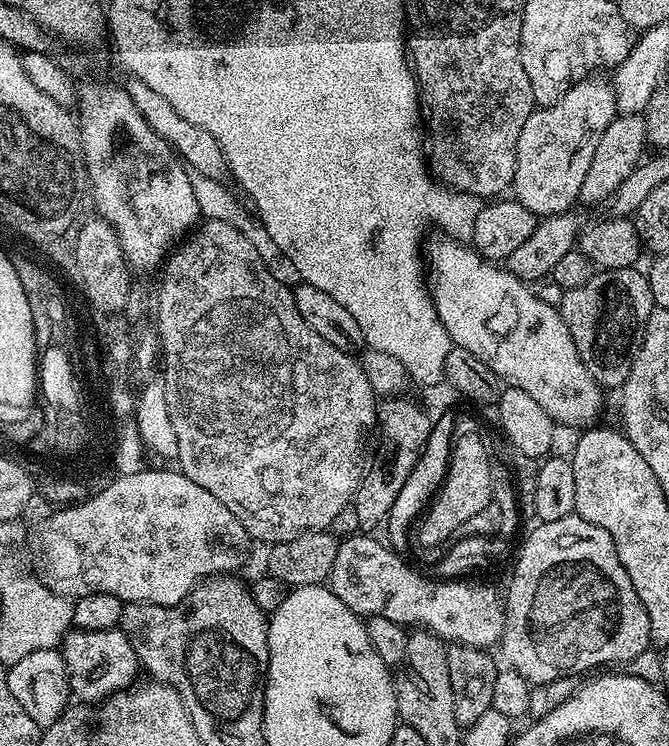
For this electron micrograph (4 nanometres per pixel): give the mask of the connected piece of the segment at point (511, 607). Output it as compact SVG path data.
M575 514L566 518L558 518L558 522L537 523L535 527L536 529L525 538L524 545L520 548L520 557L516 560L512 581L508 584L508 596L506 592L506 623L502 649L504 648L504 656L508 659L505 660L507 667L518 670L518 674L525 676L529 684L535 686L554 682L554 678L588 674L593 670L603 669L600 668L603 664L620 664L623 660L625 663L638 658L638 654L642 654L642 650L646 650L653 643L650 618L634 590L634 582L630 582L630 574L626 574L622 562L618 562L618 550L614 550L614 538L610 538L610 534L606 534L606 530L602 530L602 526L598 526L594 522L586 522L581 516Z

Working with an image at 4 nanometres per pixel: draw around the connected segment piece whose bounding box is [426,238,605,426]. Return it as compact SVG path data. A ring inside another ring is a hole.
M433 239L426 248L426 268L426 283L432 304L436 307L436 317L442 326L446 326L455 347L481 359L507 387L526 390L526 394L530 394L530 398L534 398L534 402L538 402L555 423L577 426L589 423L587 420L599 410L605 393L581 362L574 338L570 338L566 322L553 305L551 308L542 297L535 296L528 289L531 287L521 282L507 267L485 260L475 248L458 240Z

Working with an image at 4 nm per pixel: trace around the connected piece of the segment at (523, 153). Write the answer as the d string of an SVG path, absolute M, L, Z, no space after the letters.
M566 94L553 104L537 107L518 136L518 162L511 186L515 200L537 218L569 211L579 201L594 150L616 115L610 114L610 104L570 104Z

